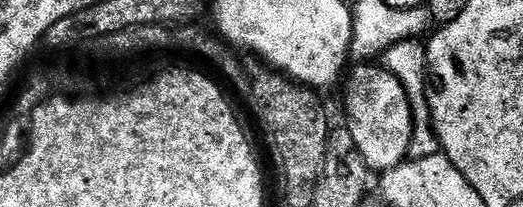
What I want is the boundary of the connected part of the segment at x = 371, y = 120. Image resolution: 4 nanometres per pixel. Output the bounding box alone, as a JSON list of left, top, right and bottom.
[344,64,416,172]

